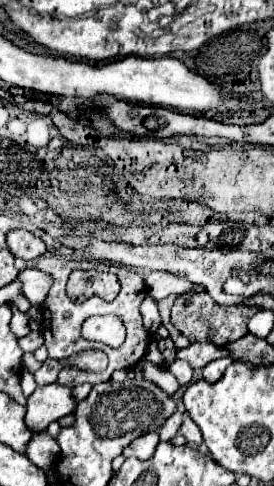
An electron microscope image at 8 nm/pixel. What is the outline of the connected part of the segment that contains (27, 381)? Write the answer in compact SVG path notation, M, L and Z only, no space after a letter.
M24 369L21 373L21 388L26 397L29 397L36 389L37 383L33 374Z

